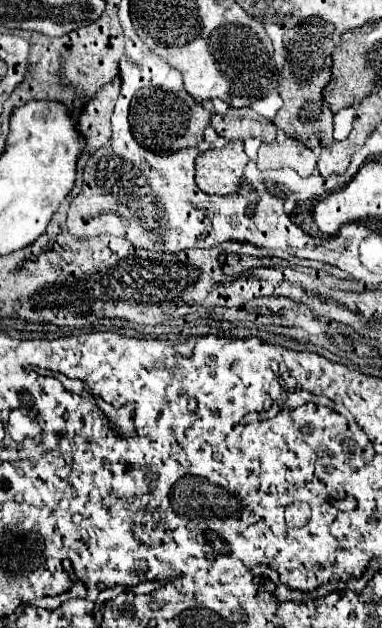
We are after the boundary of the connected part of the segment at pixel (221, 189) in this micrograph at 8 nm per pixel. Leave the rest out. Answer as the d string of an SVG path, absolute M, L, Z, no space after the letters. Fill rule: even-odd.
M229 141L221 149L209 149L197 157L197 187L207 195L235 195L239 193L247 163L249 157L241 141Z

